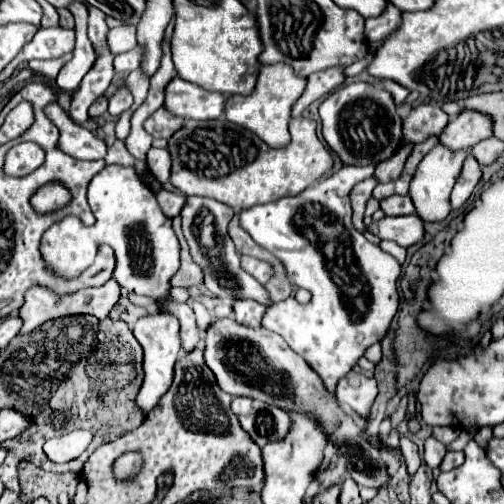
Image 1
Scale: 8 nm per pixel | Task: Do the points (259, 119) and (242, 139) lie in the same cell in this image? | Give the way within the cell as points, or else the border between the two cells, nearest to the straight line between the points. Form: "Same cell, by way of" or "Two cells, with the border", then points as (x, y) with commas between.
Two cells, with the border (224, 115), (229, 122), (234, 122), (237, 126), (242, 126), (254, 132), (272, 149), (284, 148), (291, 141), (290, 129), (288, 127), (292, 118)

